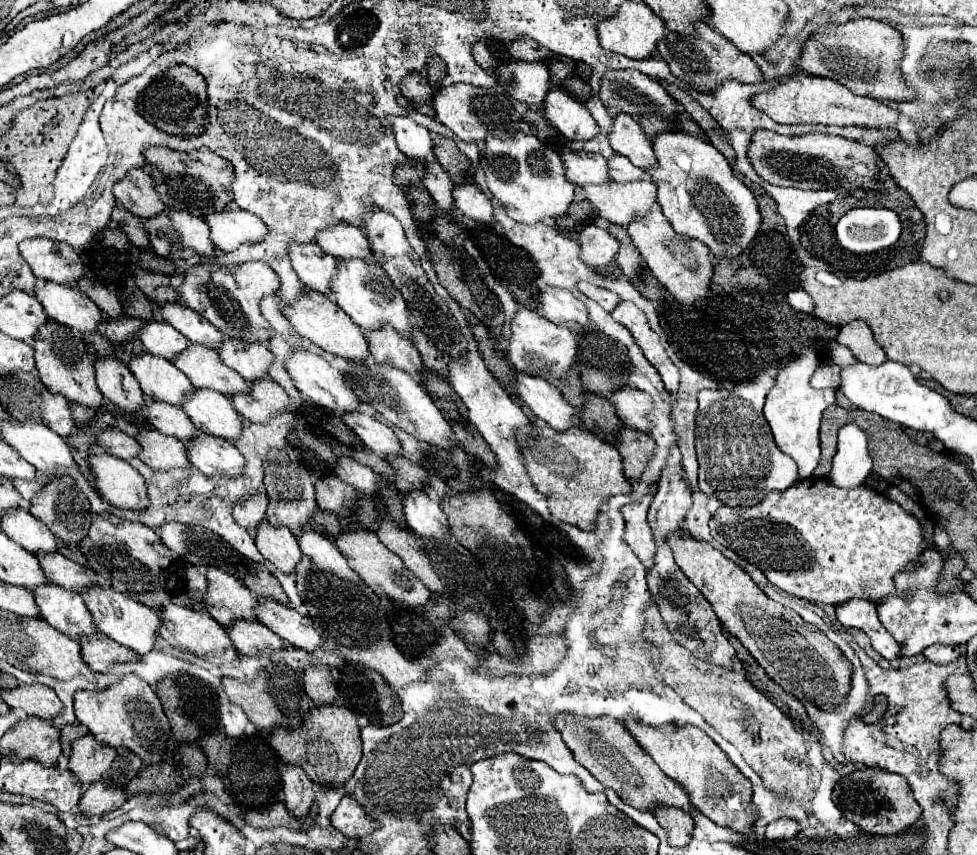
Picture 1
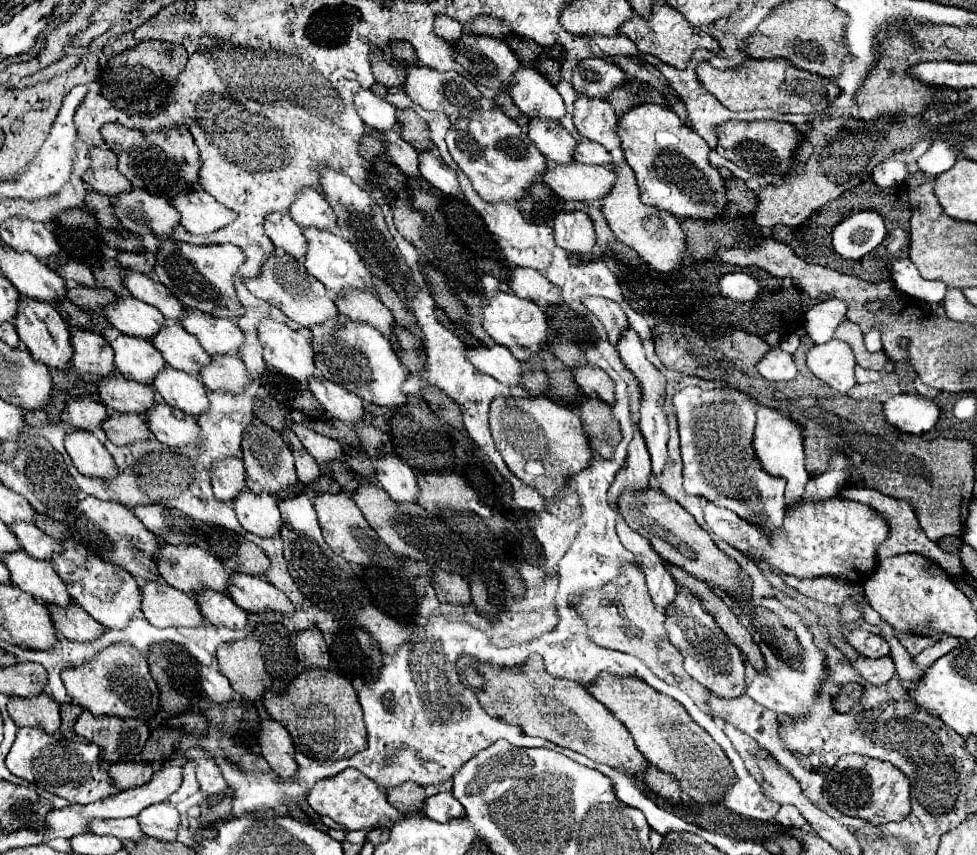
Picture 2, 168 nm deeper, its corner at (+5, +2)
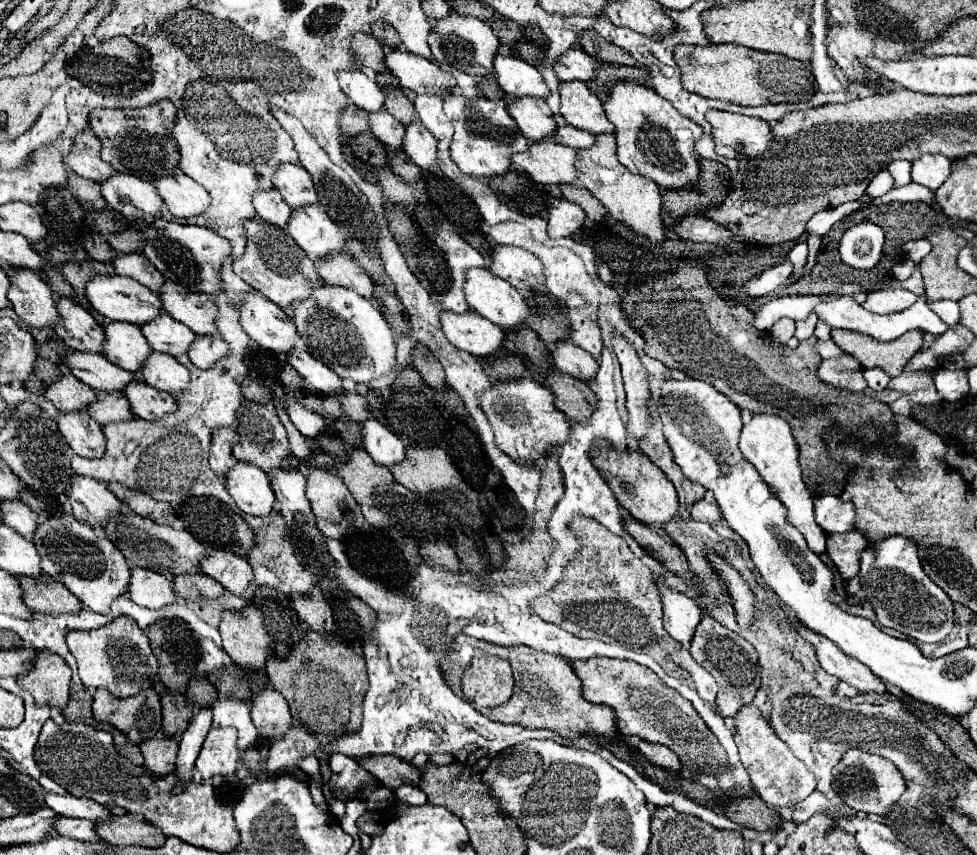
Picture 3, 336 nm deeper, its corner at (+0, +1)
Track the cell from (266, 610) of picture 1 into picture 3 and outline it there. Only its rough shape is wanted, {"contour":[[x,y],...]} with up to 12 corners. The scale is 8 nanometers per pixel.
{"contour":[[225,549],[199,561],[203,573],[227,591],[245,595],[249,563]]}

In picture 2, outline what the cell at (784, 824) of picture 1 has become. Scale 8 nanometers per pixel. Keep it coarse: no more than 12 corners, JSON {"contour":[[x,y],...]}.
{"contour":[[782,806],[776,814],[780,826],[806,824],[796,806]]}

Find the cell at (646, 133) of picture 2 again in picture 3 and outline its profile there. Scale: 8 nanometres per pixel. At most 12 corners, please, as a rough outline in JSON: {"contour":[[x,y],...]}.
{"contour":[[651,87],[603,101],[617,159],[661,189],[691,187],[701,127]]}

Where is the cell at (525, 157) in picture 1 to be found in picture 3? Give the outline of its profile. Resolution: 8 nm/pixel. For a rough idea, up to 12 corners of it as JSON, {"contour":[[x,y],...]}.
{"contour":[[443,97],[451,159],[475,177],[503,175],[527,147],[505,101]]}

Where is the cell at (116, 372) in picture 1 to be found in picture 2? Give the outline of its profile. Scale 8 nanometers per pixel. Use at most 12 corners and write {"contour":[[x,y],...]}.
{"contour":[[88,330],[72,332],[72,364],[98,378],[118,374],[112,346]]}

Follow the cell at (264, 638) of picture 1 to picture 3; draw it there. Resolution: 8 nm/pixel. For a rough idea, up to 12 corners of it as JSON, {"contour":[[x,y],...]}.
{"contour":[[205,573],[173,577],[181,597],[219,597],[225,589]]}

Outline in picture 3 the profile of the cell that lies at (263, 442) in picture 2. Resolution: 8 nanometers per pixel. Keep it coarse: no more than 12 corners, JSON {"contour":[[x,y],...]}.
{"contour":[[243,401],[233,455],[263,471],[291,453],[273,403]]}

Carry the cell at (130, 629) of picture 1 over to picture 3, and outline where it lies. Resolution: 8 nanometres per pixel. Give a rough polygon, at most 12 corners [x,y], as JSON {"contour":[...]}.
{"contour":[[73,515],[37,525],[41,569],[107,613],[129,565]]}

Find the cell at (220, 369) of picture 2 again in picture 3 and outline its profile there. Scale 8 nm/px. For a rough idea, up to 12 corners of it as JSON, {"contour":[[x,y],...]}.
{"contour":[[197,335],[189,359],[209,369],[227,353],[221,337]]}

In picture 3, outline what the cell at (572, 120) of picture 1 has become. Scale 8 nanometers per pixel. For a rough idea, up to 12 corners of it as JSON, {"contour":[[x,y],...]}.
{"contour":[[495,53],[493,73],[507,95],[547,97],[533,65]]}

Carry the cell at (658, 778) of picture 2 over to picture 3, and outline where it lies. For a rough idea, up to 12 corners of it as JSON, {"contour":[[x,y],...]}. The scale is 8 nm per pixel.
{"contour":[[639,741],[637,749],[655,765],[679,771],[679,757],[665,745]]}

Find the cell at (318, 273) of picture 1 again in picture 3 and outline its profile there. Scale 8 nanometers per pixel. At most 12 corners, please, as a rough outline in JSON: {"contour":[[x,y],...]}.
{"contour":[[277,189],[257,191],[257,215],[277,227],[289,223],[291,207]]}

